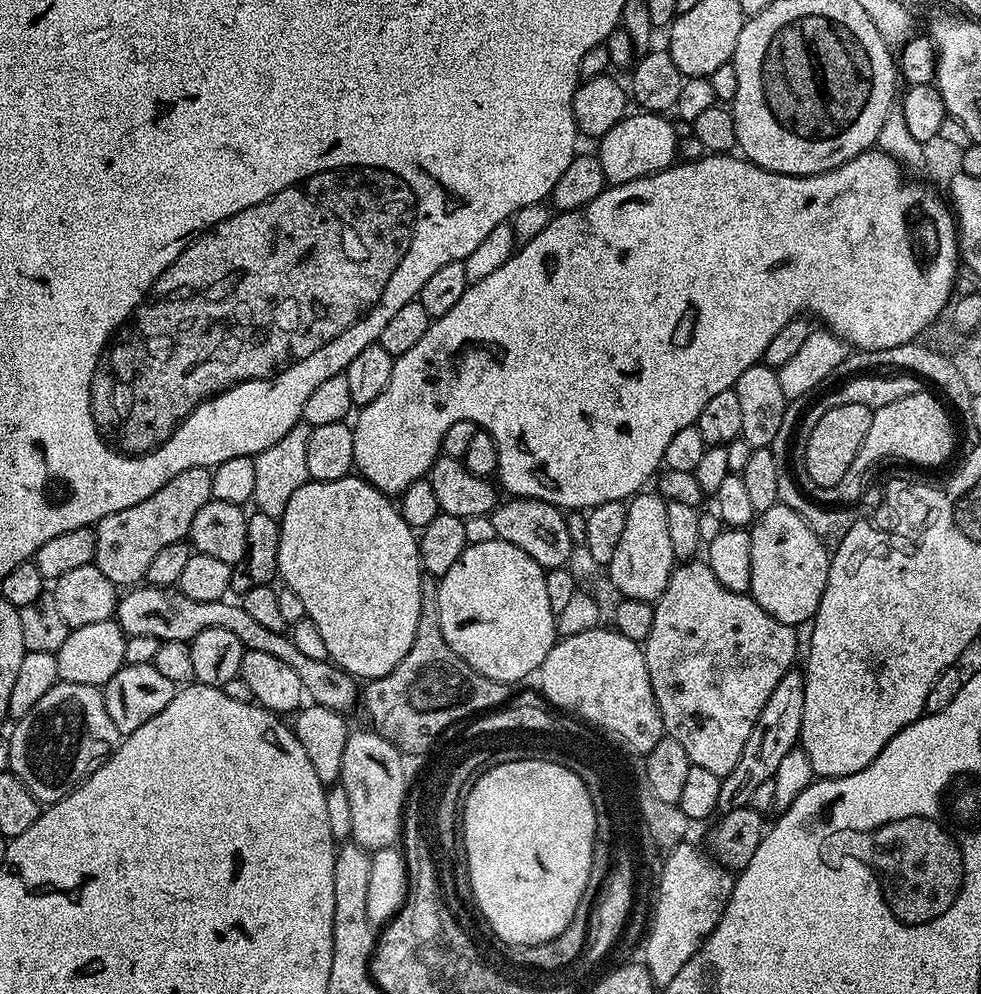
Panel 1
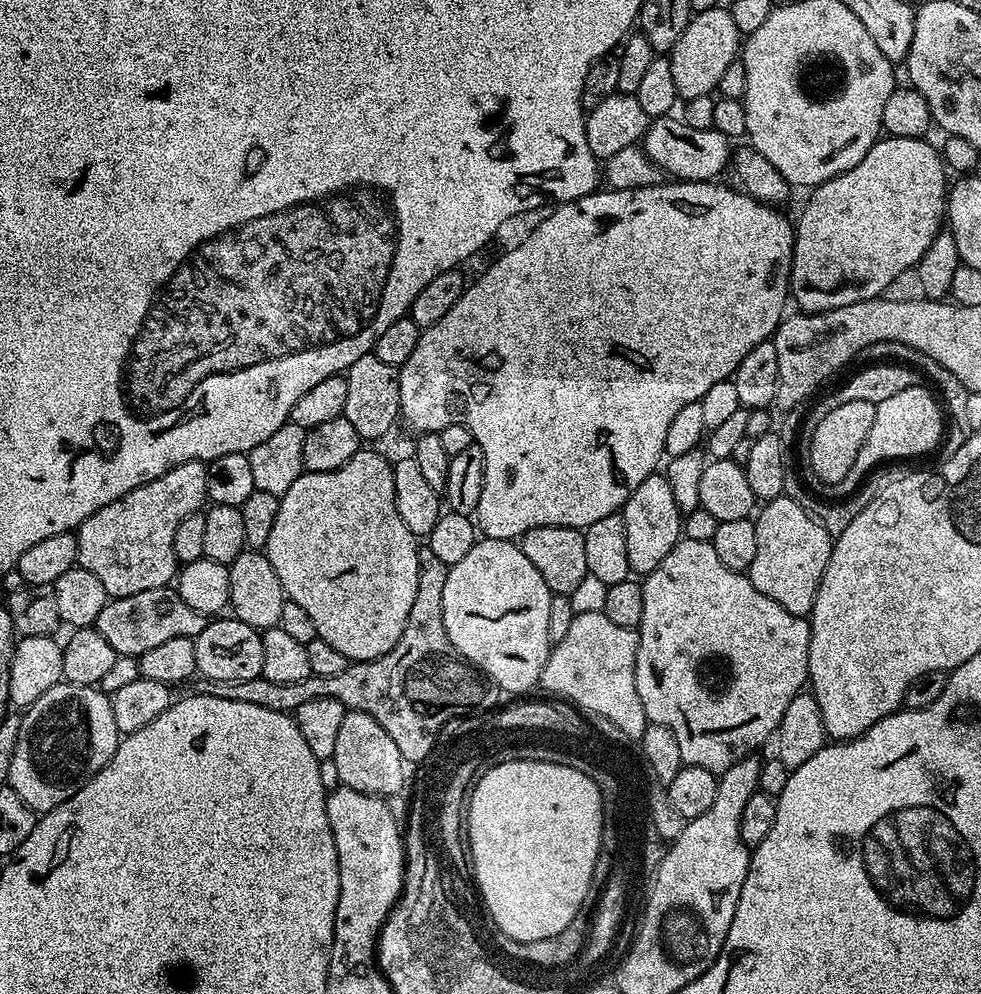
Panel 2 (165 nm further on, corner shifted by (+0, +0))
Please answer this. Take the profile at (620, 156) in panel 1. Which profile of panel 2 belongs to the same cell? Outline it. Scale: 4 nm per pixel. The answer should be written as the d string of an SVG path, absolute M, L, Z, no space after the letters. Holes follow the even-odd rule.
M675 115L657 116L651 121L644 135L642 147L644 155L654 161L661 170L668 172L669 177L681 180L710 180L715 181L716 176L723 168L730 164L730 141L728 137L715 128L694 130L694 126L686 126L682 118L675 120Z

